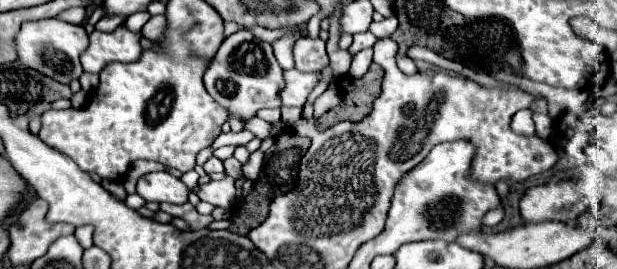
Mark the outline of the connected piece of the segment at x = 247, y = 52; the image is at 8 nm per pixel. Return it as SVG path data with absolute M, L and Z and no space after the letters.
M240 29L226 37L220 45L218 53L214 55L214 69L210 61L204 73L204 87L214 97L214 101L226 105L232 113L232 131L242 131L242 121L254 117L258 109L282 107L280 91L284 89L284 77L282 67L272 53L272 45L254 37L250 31Z

